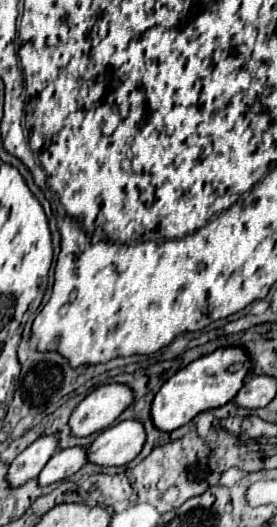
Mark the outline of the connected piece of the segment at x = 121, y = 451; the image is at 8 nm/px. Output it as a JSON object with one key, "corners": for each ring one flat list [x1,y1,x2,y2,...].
{"corners":[[125,420,101,432,89,446,89,460,99,466,125,466,137,458,147,440,139,420]]}

